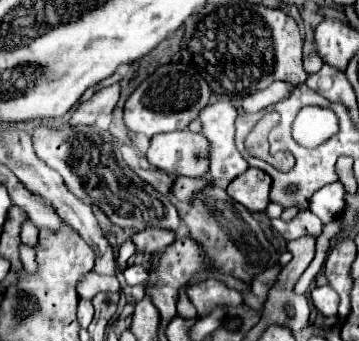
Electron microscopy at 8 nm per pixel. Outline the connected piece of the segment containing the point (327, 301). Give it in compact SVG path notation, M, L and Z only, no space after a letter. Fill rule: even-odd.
M320 286L320 288L314 288L310 292L310 298L314 302L314 306L318 308L318 312L322 312L324 316L336 316L338 312L338 294L332 286Z

